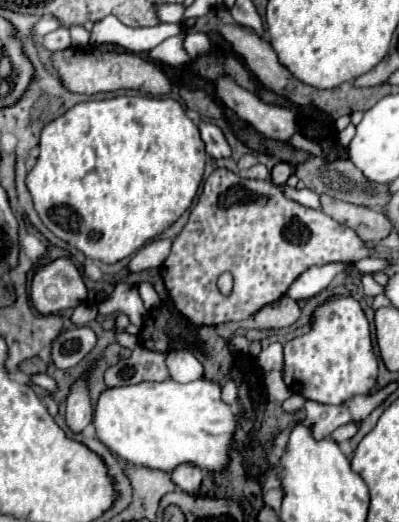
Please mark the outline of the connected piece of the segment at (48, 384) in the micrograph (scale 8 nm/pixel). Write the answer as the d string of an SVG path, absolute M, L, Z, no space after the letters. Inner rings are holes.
M36 374L30 378L31 382L40 386L47 392L55 392L57 390L57 384L55 380L49 377L47 374Z

